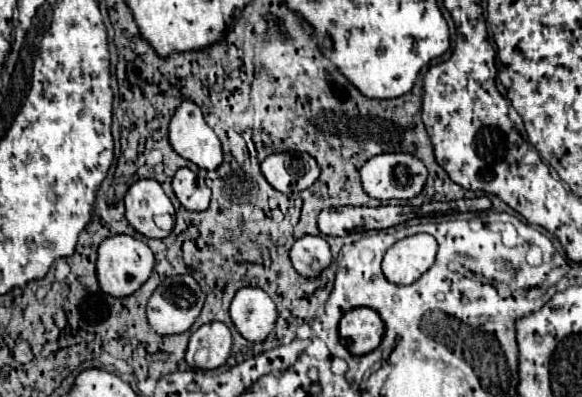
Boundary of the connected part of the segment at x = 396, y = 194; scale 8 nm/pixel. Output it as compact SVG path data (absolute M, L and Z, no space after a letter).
M383 153L361 167L361 183L373 199L417 197L427 181L425 165L409 153Z

